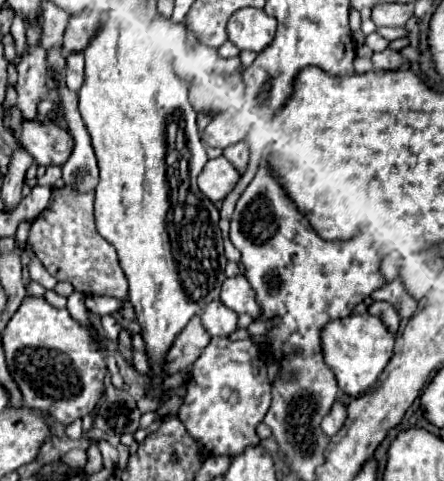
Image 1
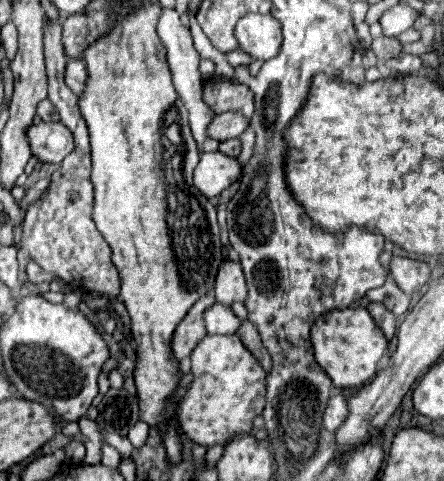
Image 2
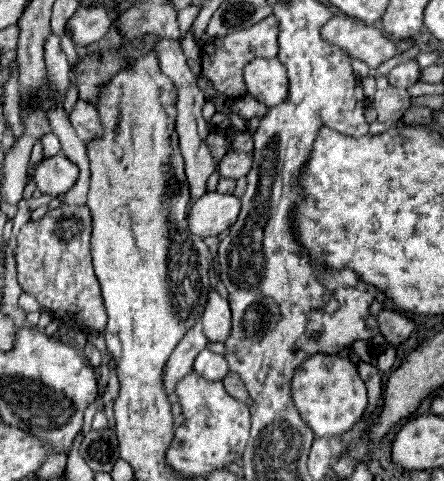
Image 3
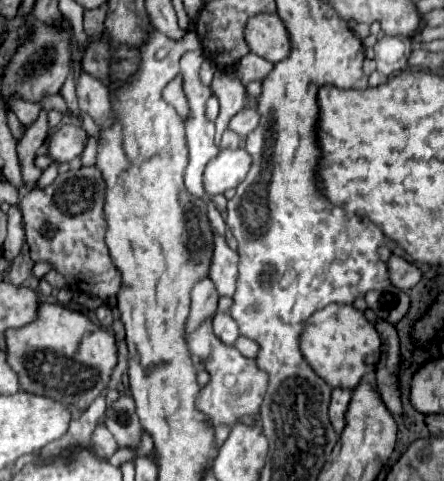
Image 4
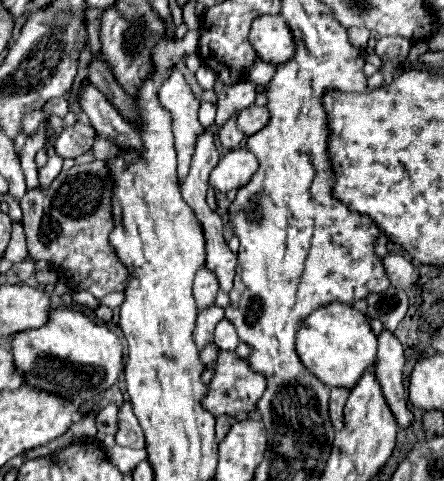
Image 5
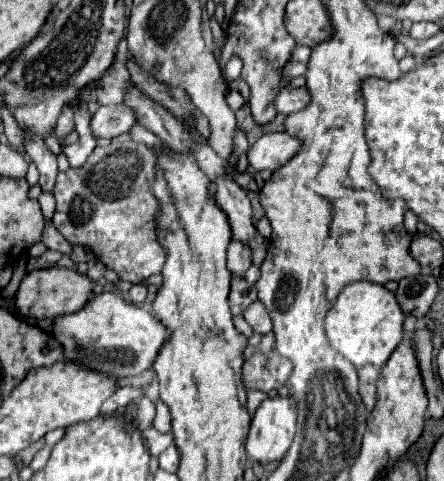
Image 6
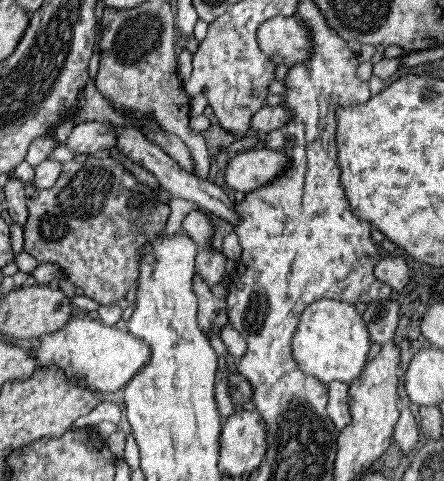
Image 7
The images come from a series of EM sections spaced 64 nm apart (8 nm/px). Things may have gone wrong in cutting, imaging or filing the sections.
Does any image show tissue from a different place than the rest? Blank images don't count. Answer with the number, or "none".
none

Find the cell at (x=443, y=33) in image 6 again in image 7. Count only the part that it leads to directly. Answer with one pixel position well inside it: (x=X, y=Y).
(x=392, y=67)

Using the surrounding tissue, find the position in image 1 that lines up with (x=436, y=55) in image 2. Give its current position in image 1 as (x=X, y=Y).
(x=431, y=51)

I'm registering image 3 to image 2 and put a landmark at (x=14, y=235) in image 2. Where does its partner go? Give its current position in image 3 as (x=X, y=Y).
(x=6, y=264)

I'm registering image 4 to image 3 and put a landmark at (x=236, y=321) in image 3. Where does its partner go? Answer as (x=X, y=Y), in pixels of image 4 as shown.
(x=247, y=278)

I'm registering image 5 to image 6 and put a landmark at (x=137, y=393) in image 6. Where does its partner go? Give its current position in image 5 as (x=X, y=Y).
(x=106, y=412)

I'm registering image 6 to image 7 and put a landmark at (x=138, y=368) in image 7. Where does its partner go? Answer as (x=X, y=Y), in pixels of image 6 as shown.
(x=169, y=349)

